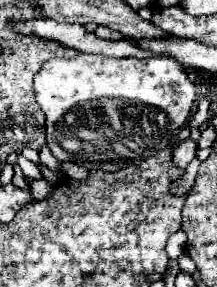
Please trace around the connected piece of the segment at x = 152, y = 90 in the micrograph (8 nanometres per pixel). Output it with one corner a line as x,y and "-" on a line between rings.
86,53
86,55
78,55
74,59
50,59
50,61
46,61
34,77
34,97
46,115
48,147
58,161
72,161
76,165
88,167
90,171
116,171
116,169
124,169
124,165
140,165
140,161
152,157
156,151
166,149
170,145
174,133
180,127
184,127
190,119
190,111
192,111
194,101
196,101
196,85
188,77
188,69
170,57
148,57
148,59
136,59
136,57
118,59
118,57
114,57
112,59
112,57
104,57
104,55
88,55

